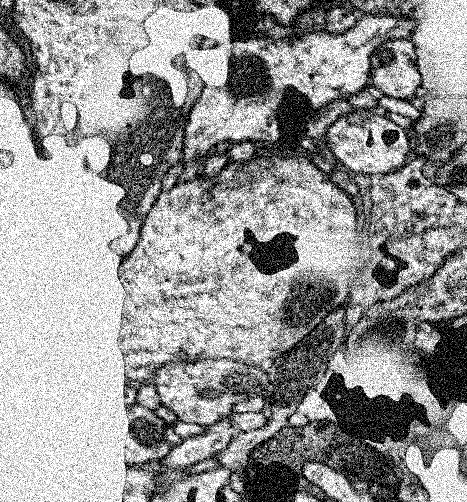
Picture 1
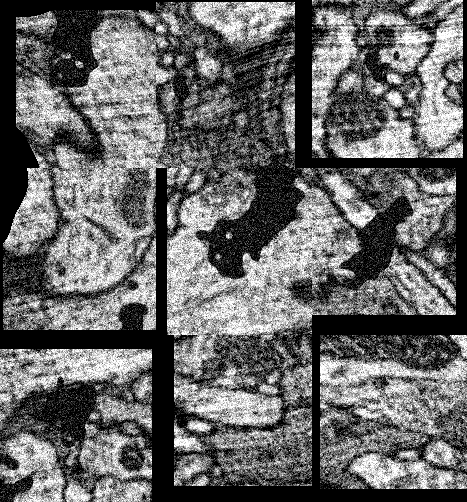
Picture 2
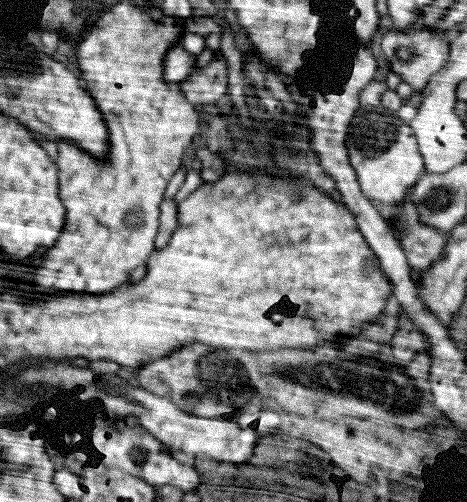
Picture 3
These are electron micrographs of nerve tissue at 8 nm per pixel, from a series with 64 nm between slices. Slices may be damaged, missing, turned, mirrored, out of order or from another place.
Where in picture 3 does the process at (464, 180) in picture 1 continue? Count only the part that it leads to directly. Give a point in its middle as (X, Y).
(442, 199)

